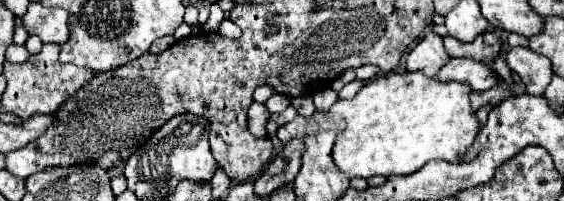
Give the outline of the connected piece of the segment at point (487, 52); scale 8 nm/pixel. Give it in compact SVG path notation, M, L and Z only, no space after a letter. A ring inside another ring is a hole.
M485 32L467 44L453 40L453 36L443 36L443 42L451 58L459 56L459 58L471 58L471 60L485 60L485 58L493 60L501 48L501 40L493 32Z

